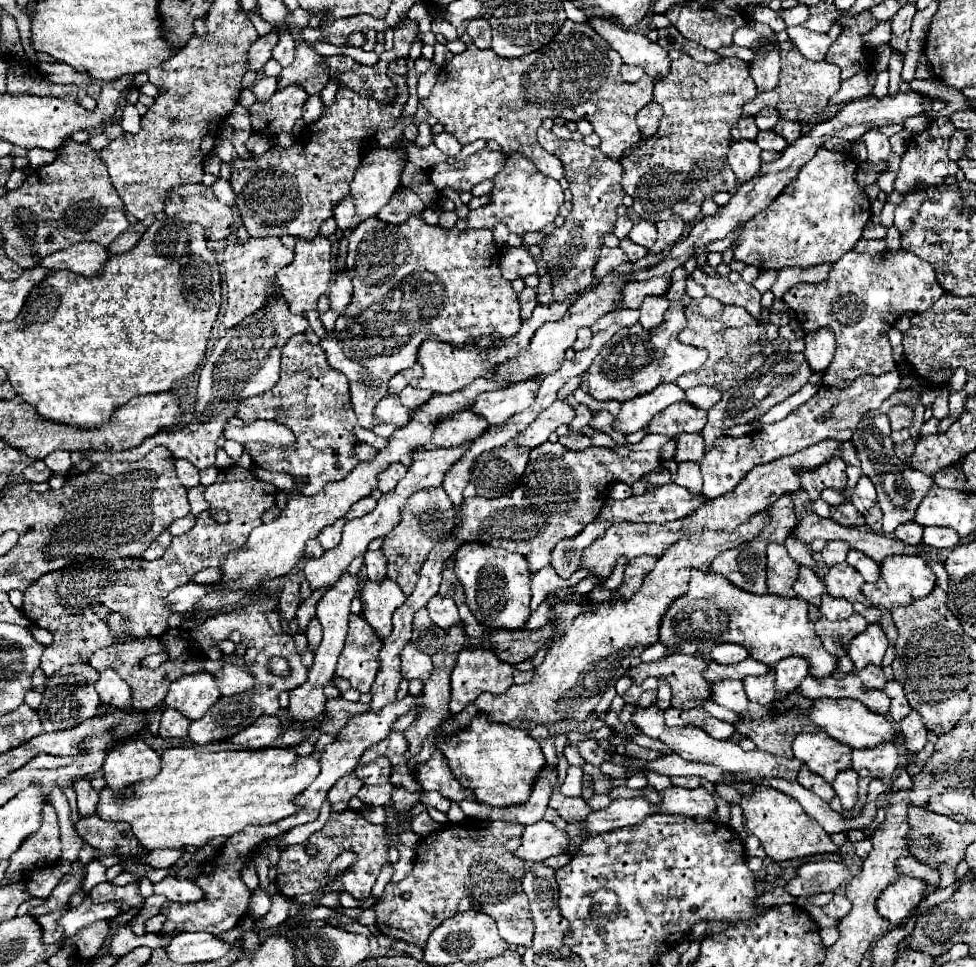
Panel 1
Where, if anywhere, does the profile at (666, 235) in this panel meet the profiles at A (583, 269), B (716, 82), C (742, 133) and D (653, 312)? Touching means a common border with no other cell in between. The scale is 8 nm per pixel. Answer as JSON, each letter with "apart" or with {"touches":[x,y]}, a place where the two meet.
{"A":"apart","B":{"touches":[671,217]},"C":"apart","D":"apart"}

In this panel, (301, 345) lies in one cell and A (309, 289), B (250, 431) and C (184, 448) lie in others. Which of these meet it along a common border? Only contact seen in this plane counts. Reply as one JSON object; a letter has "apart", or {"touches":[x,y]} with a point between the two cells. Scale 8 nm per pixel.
{"A":"apart","B":{"touches":[276,421]},"C":{"touches":[278,378]}}

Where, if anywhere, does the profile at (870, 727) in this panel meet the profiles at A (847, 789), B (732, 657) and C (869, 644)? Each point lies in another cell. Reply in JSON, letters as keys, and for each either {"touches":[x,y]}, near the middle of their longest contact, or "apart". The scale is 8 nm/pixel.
{"A":"apart","B":"apart","C":"apart"}

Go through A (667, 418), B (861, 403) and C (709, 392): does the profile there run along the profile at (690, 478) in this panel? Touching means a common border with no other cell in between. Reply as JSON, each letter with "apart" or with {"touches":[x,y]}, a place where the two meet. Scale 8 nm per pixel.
{"A":"apart","B":{"touches":[701,477]},"C":"apart"}

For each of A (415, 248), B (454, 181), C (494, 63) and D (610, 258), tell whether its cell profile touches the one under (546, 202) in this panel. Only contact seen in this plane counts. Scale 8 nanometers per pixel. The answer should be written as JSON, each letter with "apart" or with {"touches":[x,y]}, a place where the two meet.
{"A":{"touches":[480,229]},"B":{"touches":[501,169]},"C":{"touches":[534,165]},"D":"apart"}

